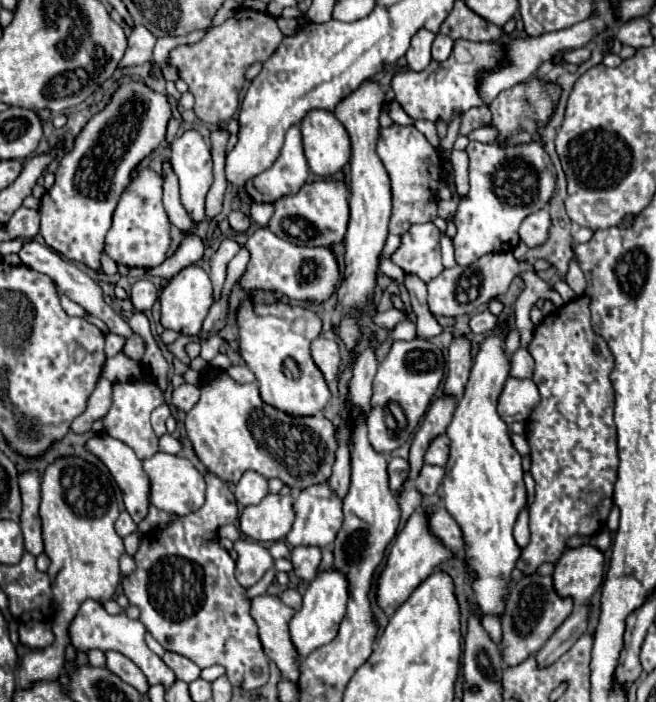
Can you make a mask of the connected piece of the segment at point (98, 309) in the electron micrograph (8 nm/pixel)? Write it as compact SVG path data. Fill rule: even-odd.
M24 241L24 245L22 245L22 249L20 249L20 253L18 253L18 257L22 259L22 263L24 265L28 265L28 267L32 267L34 271L38 271L38 273L44 273L44 275L48 275L52 281L56 281L56 285L58 285L58 289L68 297L68 299L72 299L74 303L78 303L78 305L82 305L88 313L92 313L92 315L96 315L98 319L102 319L108 327L110 327L110 331L112 333L116 333L116 335L122 335L122 337L130 337L132 335L132 329L130 329L130 325L118 315L118 313L114 313L106 303L104 303L104 293L102 293L102 287L94 281L94 279L90 279L82 269L78 269L74 263L70 263L70 261L64 261L56 251L52 251L50 247L46 247L46 245L42 245L42 243L38 243L38 241Z

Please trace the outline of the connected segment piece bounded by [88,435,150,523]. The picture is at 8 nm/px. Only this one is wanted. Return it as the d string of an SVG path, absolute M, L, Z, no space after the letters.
M94 435L88 441L88 449L98 459L102 459L102 463L110 469L118 487L122 489L124 505L130 517L136 523L140 523L144 515L148 515L148 507L150 507L148 503L150 479L148 475L144 475L142 461L128 445L124 445L118 439L112 439L110 435Z

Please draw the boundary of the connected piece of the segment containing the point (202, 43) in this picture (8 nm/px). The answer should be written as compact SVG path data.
M250 11L248 17L236 13L236 17L230 17L222 25L208 27L206 35L198 43L178 45L172 49L166 63L178 69L180 79L184 79L194 93L194 113L198 119L206 123L222 123L232 119L238 109L238 99L248 67L256 61L266 61L282 43L282 39L284 37L272 15Z

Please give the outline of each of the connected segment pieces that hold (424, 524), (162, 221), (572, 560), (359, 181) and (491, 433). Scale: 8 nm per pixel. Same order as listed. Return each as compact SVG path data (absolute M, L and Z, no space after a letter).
M420 509L414 511L412 517L408 519L408 523L404 525L404 529L396 535L396 541L388 553L386 559L386 567L380 575L378 581L378 605L386 611L386 613L394 613L408 597L410 593L430 575L434 573L434 569L452 559L456 553L448 547L444 547L440 543L440 539L436 539L436 535L432 535L430 527L428 527L428 511Z
M142 169L126 187L116 205L112 227L106 233L104 251L118 265L152 269L166 259L168 247L170 247L170 221L162 205L162 175L154 173L152 169Z
M592 545L568 549L552 575L556 593L570 597L574 605L586 605L594 591L602 585L604 577L604 555Z
M364 81L356 91L346 95L334 109L336 119L344 125L352 141L352 159L350 159L350 221L346 231L346 269L342 283L338 287L338 307L344 313L340 323L340 337L346 347L352 349L360 339L360 327L356 315L360 311L354 309L358 305L362 311L368 309L376 289L376 271L378 271L378 255L386 243L388 235L388 219L392 211L392 193L388 173L376 155L376 139L380 135L378 117L384 103L384 91L376 81Z
M492 333L480 343L480 349L474 357L470 379L466 383L464 395L456 403L454 417L452 417L448 431L446 431L446 435L450 439L450 459L444 467L446 477L442 481L444 505L446 505L448 513L458 521L458 525L464 533L464 541L466 541L464 555L466 555L470 567L478 573L478 579L472 581L472 589L476 593L476 601L478 601L484 615L486 613L502 615L502 611L504 611L504 599L506 599L510 571L514 569L514 565L520 557L520 547L514 541L512 527L516 523L520 509L526 505L526 487L522 481L524 471L520 465L522 457L518 455L518 451L514 449L514 445L510 441L510 427L500 419L500 415L496 411L498 397L504 389L508 375L510 375L510 355L504 351L504 335Z

